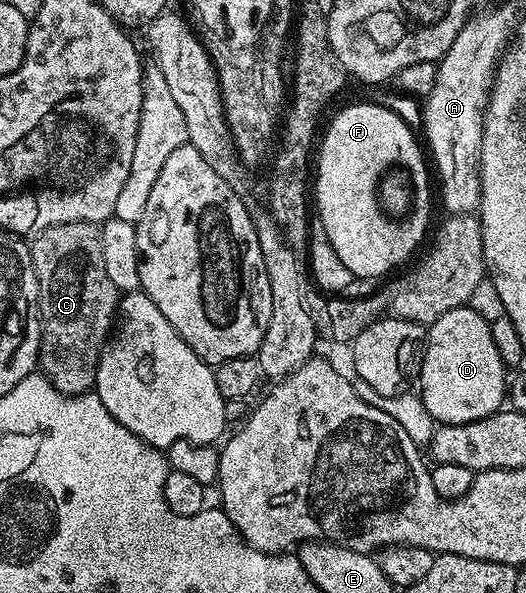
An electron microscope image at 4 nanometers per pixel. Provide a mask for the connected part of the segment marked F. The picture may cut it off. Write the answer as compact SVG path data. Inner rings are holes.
M368 101L368 103L351 103L348 107L341 108L332 119L329 119L326 127L331 130L331 136L324 137L326 144L323 146L323 163L317 167L317 174L319 174L319 176L317 176L316 179L314 176L313 179L313 199L318 201L319 207L322 208L323 216L320 218L325 225L326 236L329 237L329 242L333 245L333 249L337 252L337 255L341 257L342 264L349 269L349 272L352 273L354 277L375 277L382 280L394 267L400 266L399 268L402 268L404 266L402 263L418 249L419 242L425 237L427 239L429 235L429 231L427 233L427 226L431 223L433 179L432 176L431 179L427 176L429 163L425 158L424 148L421 146L421 143L421 148L419 148L419 143L415 140L416 132L409 124L406 124L397 113L390 111L389 108L385 108L374 101Z

